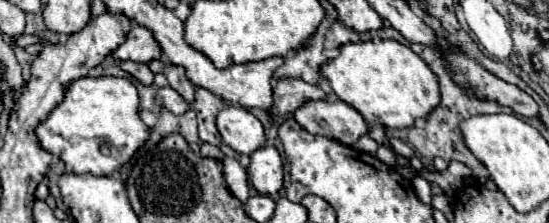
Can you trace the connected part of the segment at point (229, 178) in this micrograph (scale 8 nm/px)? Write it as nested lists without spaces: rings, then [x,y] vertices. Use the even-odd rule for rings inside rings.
[[[225,157],[223,159],[225,165],[225,183],[229,187],[229,191],[241,201],[245,203],[249,197],[249,183],[247,183],[247,171],[239,165],[237,159]]]

